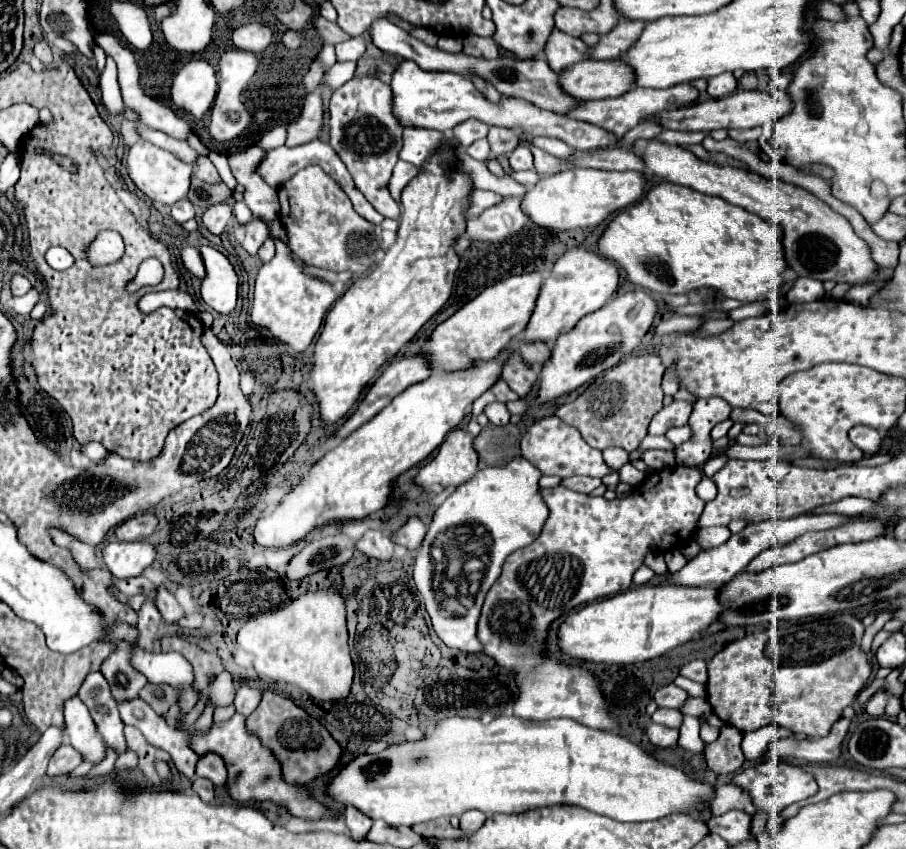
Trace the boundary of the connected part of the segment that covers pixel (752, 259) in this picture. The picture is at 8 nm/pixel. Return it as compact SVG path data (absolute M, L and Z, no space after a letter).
M670 181L652 185L640 201L618 211L600 235L596 253L624 269L630 283L650 289L652 293L690 293L700 287L712 287L720 295L744 303L778 299L780 285L784 283L782 271L786 267L780 225L764 223L764 219L758 215L752 215L720 197L706 195Z

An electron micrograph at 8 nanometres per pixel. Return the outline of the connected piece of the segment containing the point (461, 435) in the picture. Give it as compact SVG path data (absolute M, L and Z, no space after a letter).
M462 429L450 431L434 461L420 469L416 483L424 489L430 489L436 483L442 487L456 487L468 481L478 469L478 455L472 447L472 439L474 437Z

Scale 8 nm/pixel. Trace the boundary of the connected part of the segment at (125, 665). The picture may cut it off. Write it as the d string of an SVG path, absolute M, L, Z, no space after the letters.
M130 649L114 651L100 667L102 675L110 683L116 701L138 697L138 691L148 683L148 679L132 667L130 657L132 657Z

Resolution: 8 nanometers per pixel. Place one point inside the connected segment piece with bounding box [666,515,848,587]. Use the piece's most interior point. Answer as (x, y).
(712, 568)

